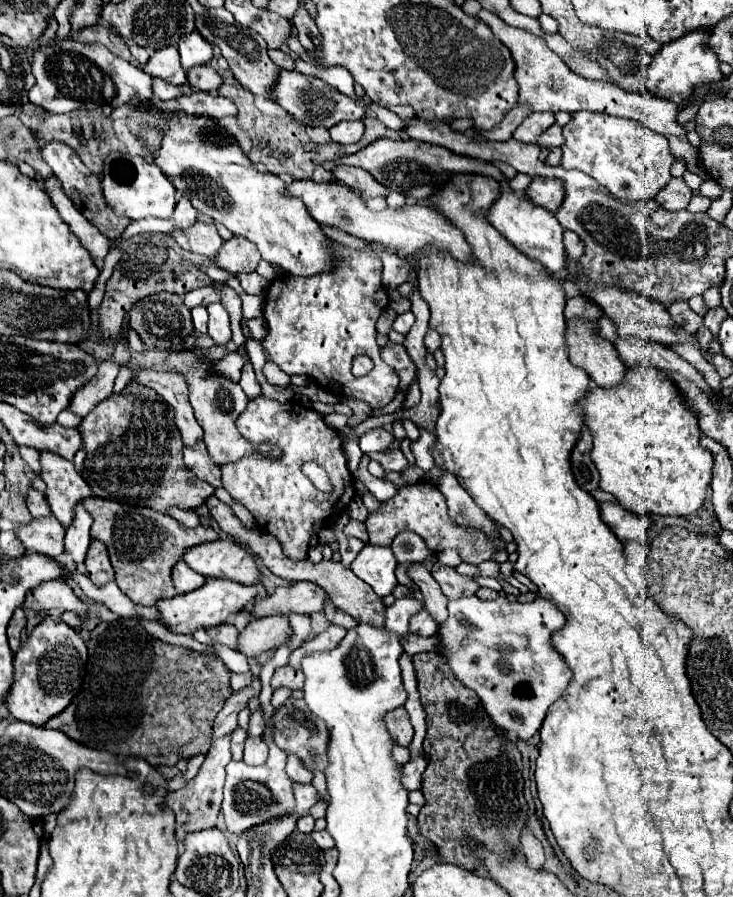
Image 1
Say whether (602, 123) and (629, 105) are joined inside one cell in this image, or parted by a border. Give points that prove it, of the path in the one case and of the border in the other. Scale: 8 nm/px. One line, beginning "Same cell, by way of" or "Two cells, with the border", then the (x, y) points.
Two cells, with the border (572, 115), (575, 112), (591, 111), (638, 120), (638, 123), (644, 124), (653, 132), (658, 132), (665, 136), (676, 159)

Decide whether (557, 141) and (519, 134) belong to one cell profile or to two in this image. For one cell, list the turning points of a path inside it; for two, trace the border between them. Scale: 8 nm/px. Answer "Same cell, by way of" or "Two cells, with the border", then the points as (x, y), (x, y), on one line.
Two cells, with the border (538, 144), (541, 134), (543, 134), (545, 130), (548, 130), (556, 121)

